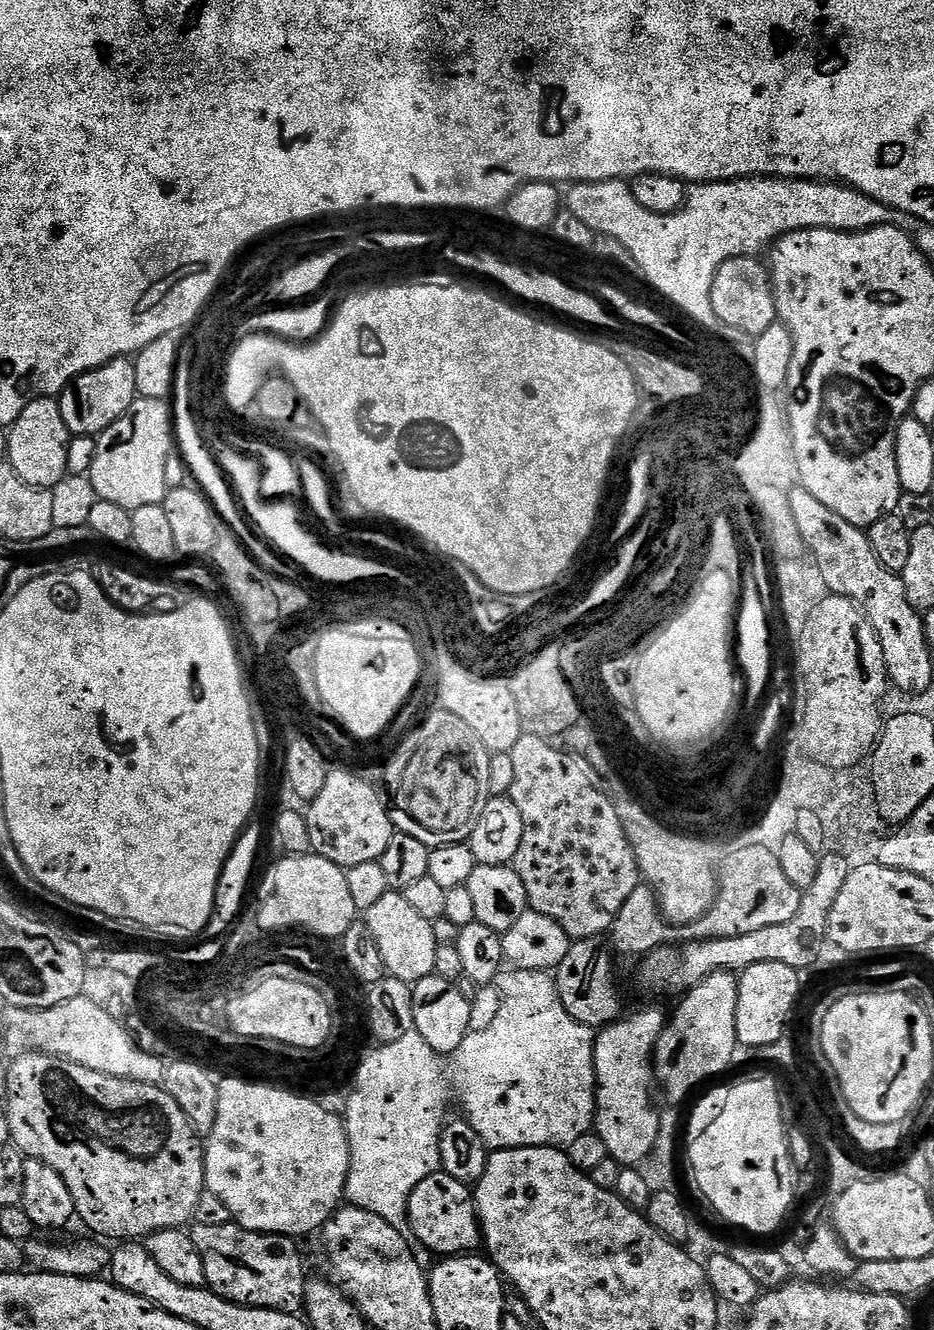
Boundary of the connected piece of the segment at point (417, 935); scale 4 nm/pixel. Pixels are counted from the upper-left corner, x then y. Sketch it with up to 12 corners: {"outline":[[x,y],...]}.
{"outline":[[388,891],[362,920],[387,975],[433,975],[432,921]]}

